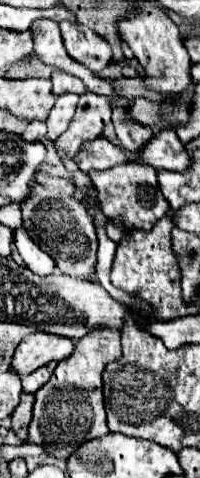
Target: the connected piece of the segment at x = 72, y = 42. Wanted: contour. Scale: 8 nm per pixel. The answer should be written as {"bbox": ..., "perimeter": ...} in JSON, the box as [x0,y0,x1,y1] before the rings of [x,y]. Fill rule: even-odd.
{"bbox":[59,21,111,73],"perimeter":[[[61,21],[59,27],[67,53],[93,73],[99,73],[111,61],[111,45],[89,27],[69,21]]]}

